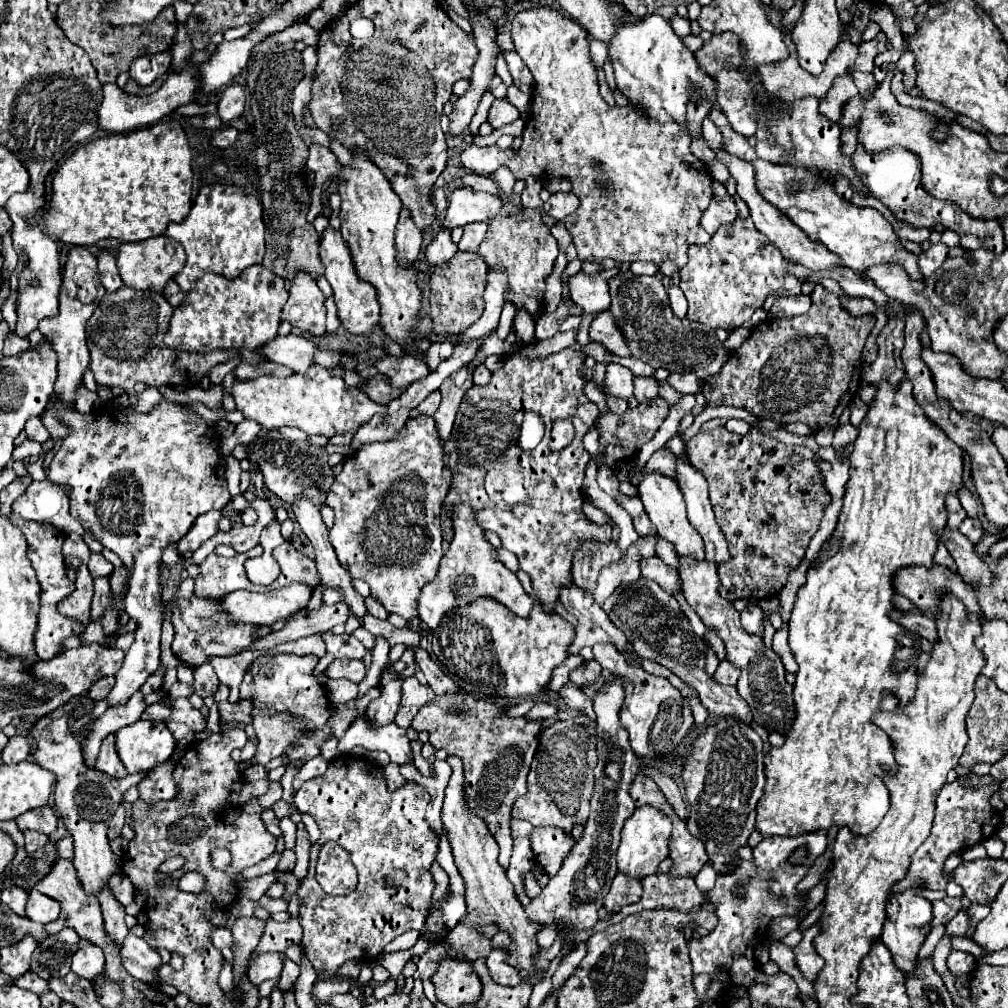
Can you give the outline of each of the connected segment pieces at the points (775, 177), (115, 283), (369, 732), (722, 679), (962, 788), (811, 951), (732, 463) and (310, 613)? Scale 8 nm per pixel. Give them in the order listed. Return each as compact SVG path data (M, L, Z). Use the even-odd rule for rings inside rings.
M714 107L710 111L710 117L716 123L716 127L720 129L722 137L724 137L724 149L732 155L738 155L740 159L744 159L744 161L748 161L756 167L756 185L758 185L760 195L766 201L770 201L772 205L776 205L782 213L786 213L808 236L820 239L820 243L826 245L826 249L830 253L836 253L842 259L842 265L854 269L856 273L864 273L872 265L896 263L896 265L904 267L904 271L908 273L910 279L914 279L914 281L924 279L924 275L918 269L918 257L898 245L896 231L876 209L862 209L862 207L858 209L858 207L854 207L852 203L840 199L834 193L832 183L826 183L822 177L812 175L810 171L806 171L802 167L772 165L768 161L762 161L756 155L756 151L748 145L746 137L742 137L740 133L736 133L730 127L728 119L724 117L724 113L718 107ZM790 179L802 181L802 189L798 193L790 193L786 189L786 181L790 181Z
M106 251L98 253L98 275L100 275L100 283L104 285L104 289L108 293L112 293L112 291L122 287L122 279L118 275L116 259Z
M358 717L344 737L338 741L338 751L350 753L352 747L364 747L368 751L386 751L390 755L390 761L396 765L404 765L414 759L410 739L406 737L406 729L398 727L396 723L384 725L380 729L366 727L370 725L364 717Z
M722 661L714 673L714 681L718 681L720 685L736 685L740 679L740 669L732 667L732 663Z
M968 773L968 779L970 779L968 785L964 785L964 779L958 777L954 783L946 783L942 787L936 799L936 817L932 831L928 839L916 849L916 855L912 855L912 865L908 867L908 875L900 879L896 887L892 887L892 895L904 893L914 885L924 885L926 889L944 891L946 881L942 877L942 867L948 855L962 853L974 847L976 843L982 843L988 837L996 835L998 825L1002 823L1002 813L990 805L990 797L1000 791L1000 783L990 775L976 775L976 773Z
M812 925L810 929L806 929L802 935L802 941L798 947L794 947L794 955L796 955L796 963L802 971L802 975L812 981L816 979L818 971L824 967L824 959L816 953L814 945L812 945L812 939L820 933L820 925Z
M728 429L700 431L686 443L690 453L690 463L708 481L708 495L730 551L730 561L718 565L720 575L720 597L726 601L736 599L772 599L786 585L788 573L796 569L808 549L812 535L818 531L822 513L830 503L830 493L824 487L822 473L814 459L814 453L806 447L786 447L778 441L760 435L752 429L746 435L730 433ZM800 455L800 463L792 463L790 457ZM752 547L754 555L746 557L746 549Z
M336 603L332 607L324 605L320 609L302 609L290 619L290 623L284 625L282 631L274 631L274 633L266 635L252 649L270 649L284 641L294 641L300 637L308 637L312 633L328 631L334 625L344 625L348 621L348 617L350 617L350 613L348 613L346 603Z

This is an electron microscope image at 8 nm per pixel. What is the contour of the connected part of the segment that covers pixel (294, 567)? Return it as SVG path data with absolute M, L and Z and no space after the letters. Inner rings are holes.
M282 543L272 551L272 557L280 563L280 577L268 587L268 589L278 589L282 585L288 585L292 581L302 581L308 585L318 585L320 577L316 571L316 563L302 553L298 553L290 543Z

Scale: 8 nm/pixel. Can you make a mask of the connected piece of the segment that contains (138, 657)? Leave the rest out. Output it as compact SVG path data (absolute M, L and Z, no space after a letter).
M160 401L152 407L150 413L124 413L116 411L114 415L100 415L100 407L94 407L88 415L74 411L64 411L60 415L68 427L72 427L72 435L64 439L60 449L56 451L46 477L56 485L70 487L70 513L76 521L82 523L86 531L90 531L104 547L114 551L126 567L132 569L130 589L124 599L126 613L138 621L136 641L130 647L120 671L116 673L116 683L106 695L108 707L124 705L142 685L144 681L158 669L160 665L160 583L158 583L158 565L162 559L162 549L168 543L178 543L198 515L208 513L212 509L222 511L230 503L230 493L226 487L224 463L218 455L220 435L214 425L208 425L190 405Z

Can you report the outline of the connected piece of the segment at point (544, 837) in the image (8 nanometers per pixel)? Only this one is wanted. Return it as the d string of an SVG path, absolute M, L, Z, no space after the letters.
M534 827L530 839L536 863L546 871L548 877L554 877L574 845L572 835L564 833L560 827Z

